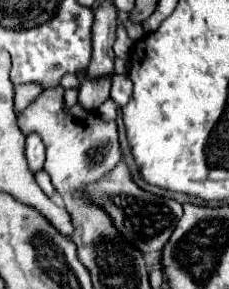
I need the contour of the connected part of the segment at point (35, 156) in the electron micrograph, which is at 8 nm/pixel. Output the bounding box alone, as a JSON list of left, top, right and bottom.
[25,133,45,171]

